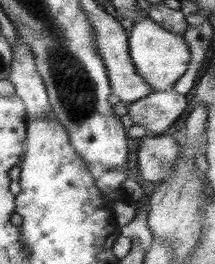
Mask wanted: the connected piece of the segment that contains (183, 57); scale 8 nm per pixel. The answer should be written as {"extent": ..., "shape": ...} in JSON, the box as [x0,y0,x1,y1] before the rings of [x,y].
{"extent":[128,17,191,92],"shape":[[[149,17],[139,18],[133,23],[133,28],[128,34],[128,47],[131,60],[137,67],[137,73],[153,87],[154,92],[172,90],[177,79],[187,70],[191,60],[191,53],[184,36],[165,30],[165,27],[161,27]]]}

